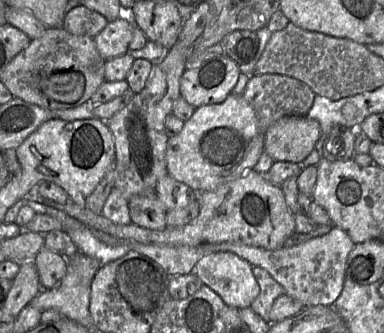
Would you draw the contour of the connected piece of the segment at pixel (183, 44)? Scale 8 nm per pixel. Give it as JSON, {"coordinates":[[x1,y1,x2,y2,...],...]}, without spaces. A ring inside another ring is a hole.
{"coordinates":[[178,40,171,49,166,50,163,58,154,64,143,90,105,121,113,136,115,161,86,200,86,208,91,212,101,214,113,187,128,201,132,196,144,191,155,191,158,181,168,174,165,161,168,137,165,134,164,121,172,112,174,102,180,97,180,81,190,56,191,47,187,46,187,40]]}

